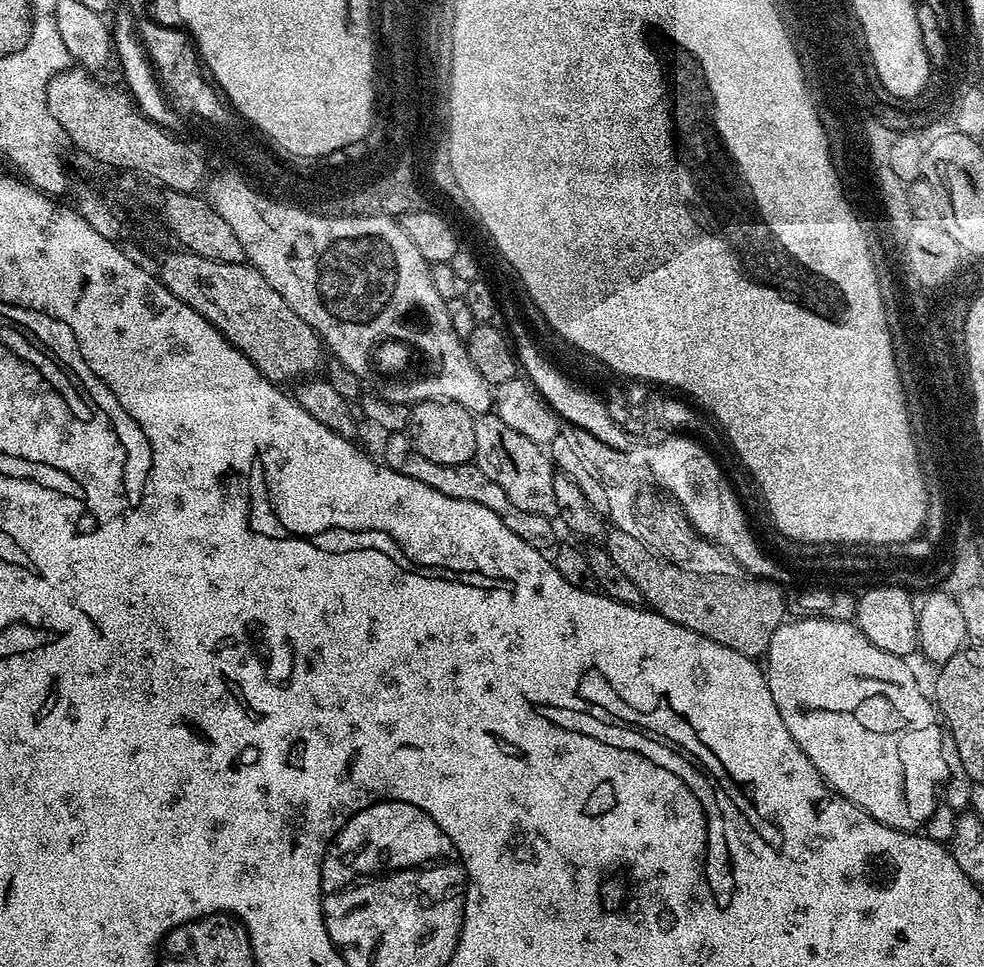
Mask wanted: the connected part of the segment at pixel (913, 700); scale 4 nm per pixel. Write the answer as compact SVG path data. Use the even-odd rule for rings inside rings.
M819 618L785 619L774 630L766 653L766 675L774 706L790 730L790 738L814 762L818 774L835 795L845 796L883 825L917 831L938 806L938 793L947 779L942 759L941 721L933 701L920 693L909 661L878 650L855 623Z

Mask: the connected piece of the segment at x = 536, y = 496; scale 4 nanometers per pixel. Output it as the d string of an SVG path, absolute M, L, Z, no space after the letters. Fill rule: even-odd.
M480 414L475 417L474 442L476 443L476 454L474 462L486 474L502 486L506 498L518 506L518 510L526 510L530 514L542 514L552 518L558 513L558 501L554 498L554 471L553 461L547 451L543 452L540 444L530 442L518 430L506 426L502 418L495 414Z

